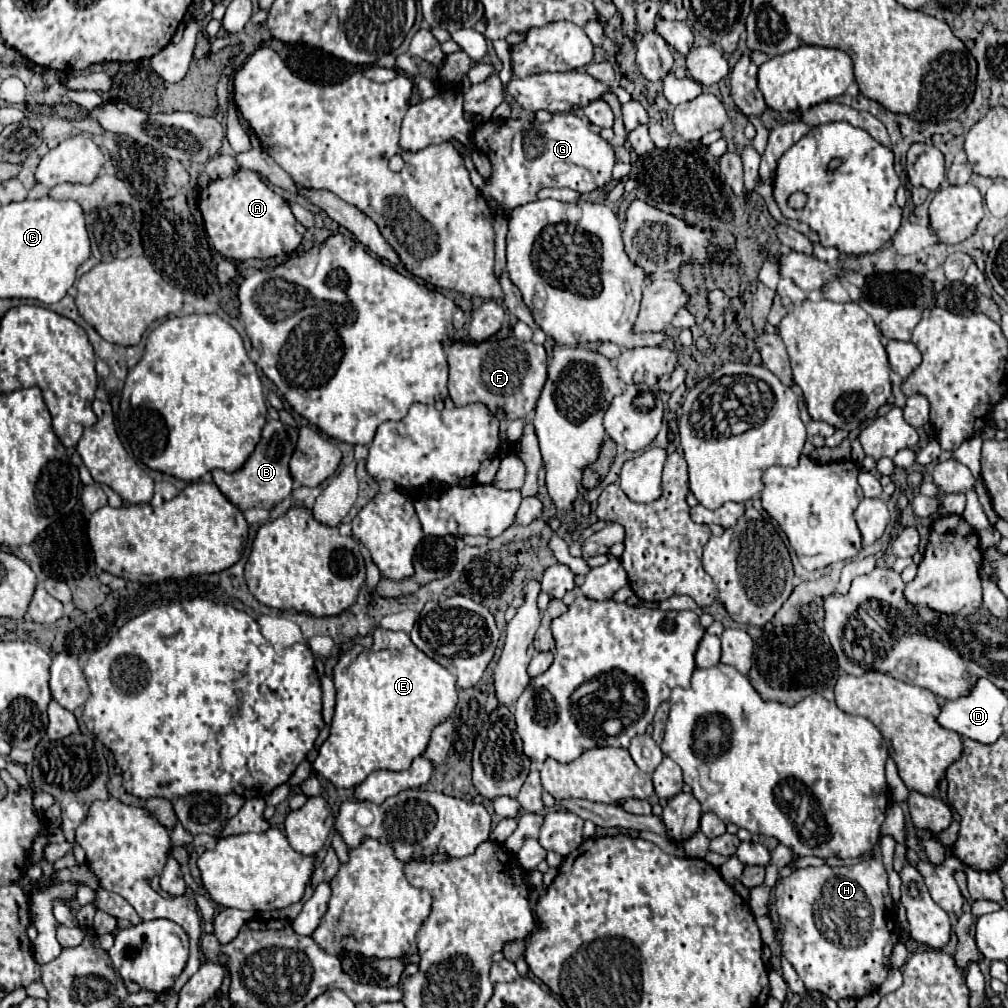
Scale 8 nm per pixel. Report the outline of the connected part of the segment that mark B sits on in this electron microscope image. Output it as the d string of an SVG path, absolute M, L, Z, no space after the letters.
M270 419L264 425L262 439L256 445L254 453L250 455L250 459L246 461L246 465L236 473L226 473L222 469L212 471L214 483L242 511L250 509L250 507L270 509L270 493L272 493L272 507L274 507L280 501L284 501L292 491L292 477L288 473L288 461L292 457L292 451L294 451L294 437L290 435L290 427L284 425L280 419L276 419L276 421Z

